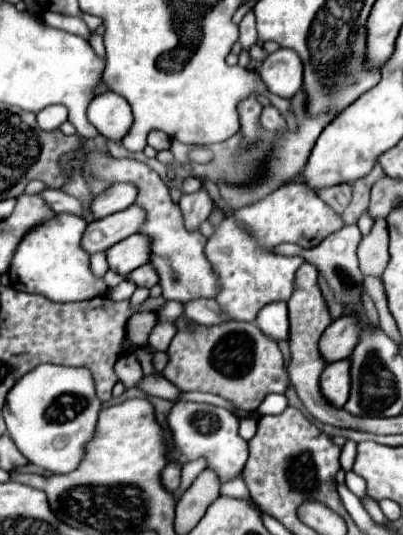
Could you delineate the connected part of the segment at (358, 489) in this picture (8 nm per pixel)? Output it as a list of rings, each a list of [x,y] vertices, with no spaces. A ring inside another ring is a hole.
[[[349,471],[349,473],[345,475],[345,485],[347,485],[357,497],[365,497],[365,479],[359,477],[359,475],[355,475],[353,471]]]

